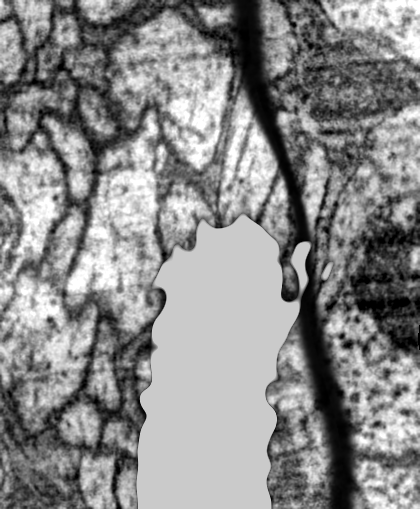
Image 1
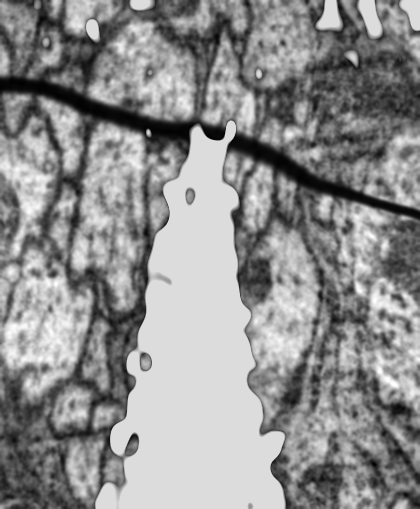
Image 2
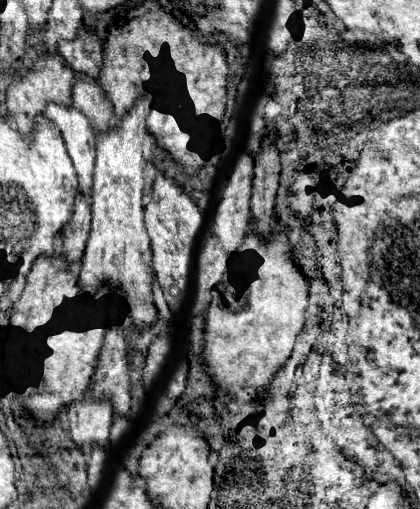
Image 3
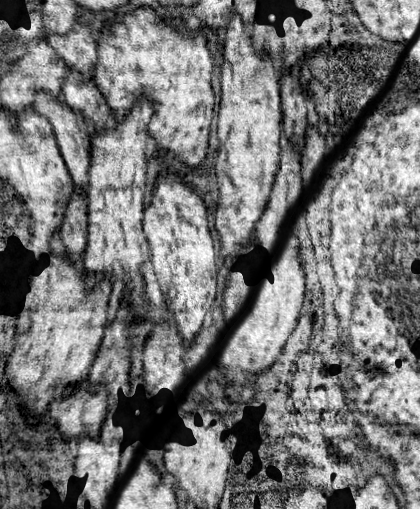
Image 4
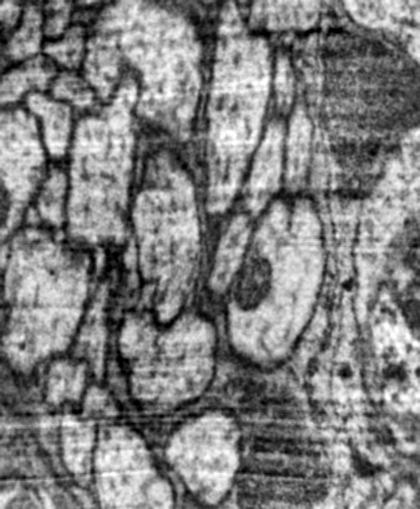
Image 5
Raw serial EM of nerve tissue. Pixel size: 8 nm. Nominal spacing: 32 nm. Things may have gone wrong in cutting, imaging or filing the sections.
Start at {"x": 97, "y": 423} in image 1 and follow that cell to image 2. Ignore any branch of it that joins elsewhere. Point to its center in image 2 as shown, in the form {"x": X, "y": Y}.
{"x": 73, "y": 401}

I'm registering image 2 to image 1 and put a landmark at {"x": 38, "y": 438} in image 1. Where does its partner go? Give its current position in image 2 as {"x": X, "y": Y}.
{"x": 28, "y": 435}

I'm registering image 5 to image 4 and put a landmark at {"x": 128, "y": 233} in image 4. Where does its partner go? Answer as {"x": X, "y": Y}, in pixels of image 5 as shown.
{"x": 114, "y": 220}

